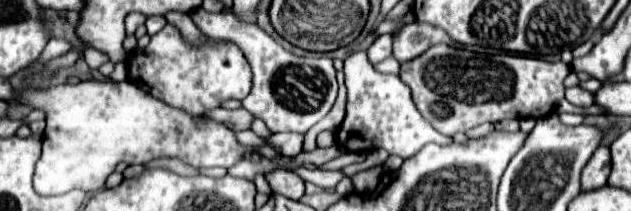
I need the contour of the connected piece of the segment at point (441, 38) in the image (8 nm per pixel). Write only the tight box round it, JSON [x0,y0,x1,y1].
[393,22,453,62]

